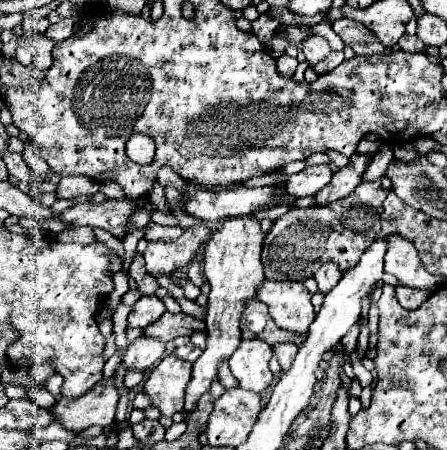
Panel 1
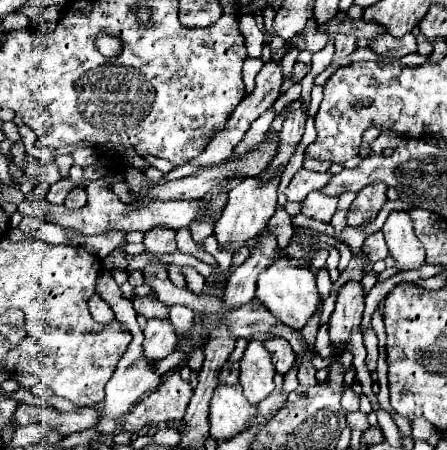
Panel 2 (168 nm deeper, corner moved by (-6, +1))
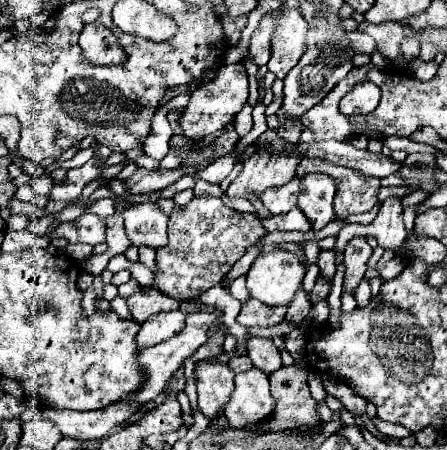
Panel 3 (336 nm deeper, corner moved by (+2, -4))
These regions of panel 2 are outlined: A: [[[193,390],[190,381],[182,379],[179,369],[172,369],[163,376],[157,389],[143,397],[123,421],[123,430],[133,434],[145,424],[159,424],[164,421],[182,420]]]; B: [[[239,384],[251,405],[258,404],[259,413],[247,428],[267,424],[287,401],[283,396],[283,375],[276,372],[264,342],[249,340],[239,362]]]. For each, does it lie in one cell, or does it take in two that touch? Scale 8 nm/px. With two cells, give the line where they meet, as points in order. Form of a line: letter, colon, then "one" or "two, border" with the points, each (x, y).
A: one
B: two, border (277, 372), (273, 377), (274, 387), (267, 396), (256, 403)

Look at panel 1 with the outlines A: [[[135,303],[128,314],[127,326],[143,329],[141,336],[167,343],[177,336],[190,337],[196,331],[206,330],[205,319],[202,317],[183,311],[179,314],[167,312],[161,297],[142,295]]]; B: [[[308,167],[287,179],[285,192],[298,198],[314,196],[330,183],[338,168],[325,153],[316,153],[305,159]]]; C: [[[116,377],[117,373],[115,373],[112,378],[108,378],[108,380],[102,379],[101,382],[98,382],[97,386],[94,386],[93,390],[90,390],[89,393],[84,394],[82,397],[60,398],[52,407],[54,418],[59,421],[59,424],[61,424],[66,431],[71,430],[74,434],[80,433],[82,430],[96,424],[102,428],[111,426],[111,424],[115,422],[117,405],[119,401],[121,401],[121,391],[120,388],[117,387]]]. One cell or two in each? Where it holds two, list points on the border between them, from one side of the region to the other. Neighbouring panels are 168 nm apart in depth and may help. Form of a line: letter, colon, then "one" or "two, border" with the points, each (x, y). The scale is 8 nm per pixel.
A: two, border (165, 310), (156, 321), (143, 329)
B: two, border (308, 165), (324, 164), (332, 173)
C: one

